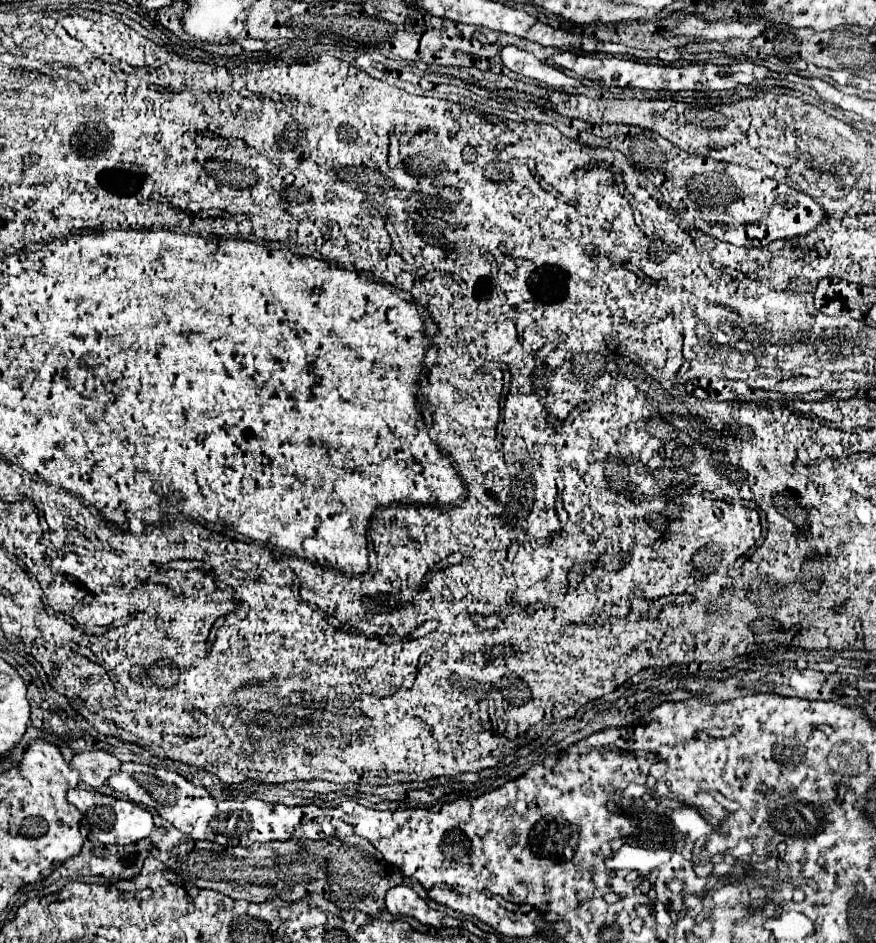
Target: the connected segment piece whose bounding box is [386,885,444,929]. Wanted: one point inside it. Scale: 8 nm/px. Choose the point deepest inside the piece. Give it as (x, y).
(400, 900)

